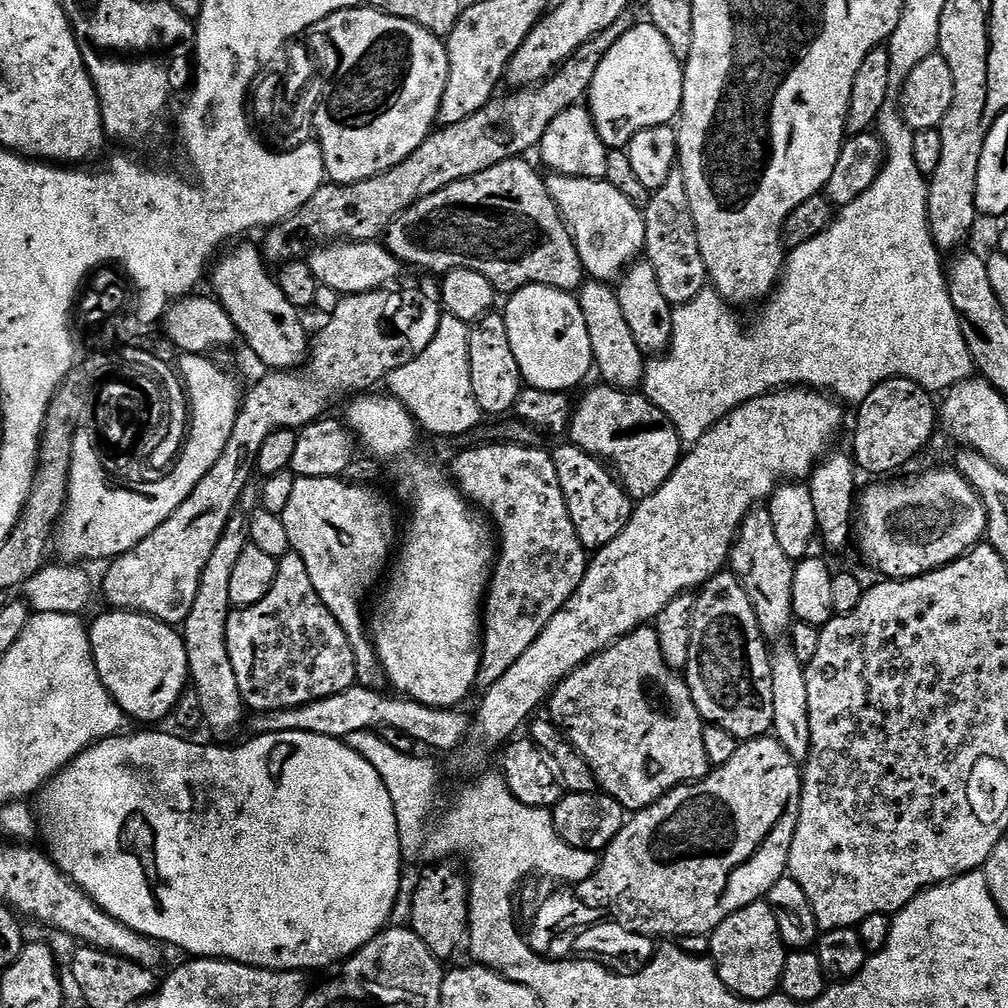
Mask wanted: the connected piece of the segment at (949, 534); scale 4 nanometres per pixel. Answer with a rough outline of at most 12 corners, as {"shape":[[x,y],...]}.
{"shape":[[955,467],[858,496],[860,552],[889,580],[944,568],[988,515]]}

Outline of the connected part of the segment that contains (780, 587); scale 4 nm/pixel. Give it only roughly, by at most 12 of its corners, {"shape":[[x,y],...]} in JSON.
{"shape":[[767,507],[745,516],[730,571],[765,641],[794,623],[796,564]]}

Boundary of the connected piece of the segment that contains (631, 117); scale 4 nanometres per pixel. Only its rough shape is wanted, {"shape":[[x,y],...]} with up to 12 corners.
{"shape":[[651,22],[600,59],[586,97],[609,150],[680,115],[684,65]]}

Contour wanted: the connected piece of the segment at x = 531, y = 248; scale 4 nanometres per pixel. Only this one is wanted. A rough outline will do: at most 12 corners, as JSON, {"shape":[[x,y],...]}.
{"shape":[[517,158],[388,227],[401,265],[504,294],[585,283],[545,177]]}

